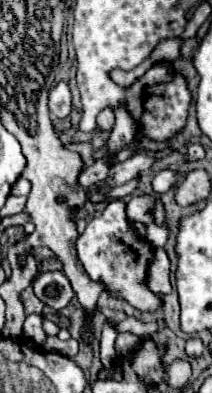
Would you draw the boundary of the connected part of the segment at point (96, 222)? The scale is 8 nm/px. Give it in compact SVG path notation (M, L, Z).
M108 203L102 215L98 219L94 217L86 225L86 231L78 237L78 245L76 245L78 257L86 273L94 281L102 281L110 295L126 299L136 309L154 311L160 303L156 295L144 285L144 279L148 275L148 265L152 259L152 249L150 249L150 243L136 237L134 229L128 223L124 207L126 207L124 203Z

